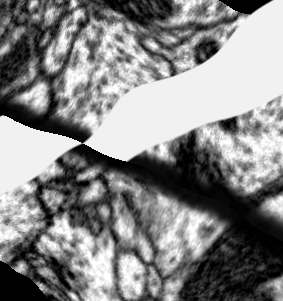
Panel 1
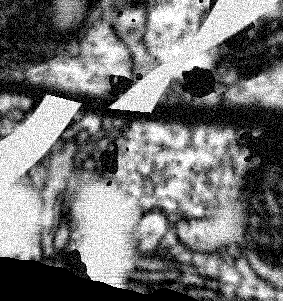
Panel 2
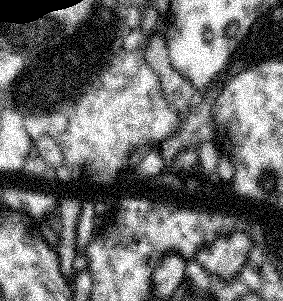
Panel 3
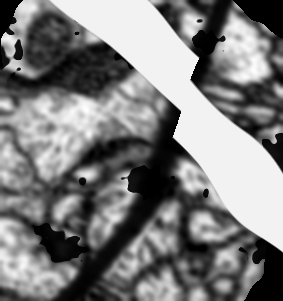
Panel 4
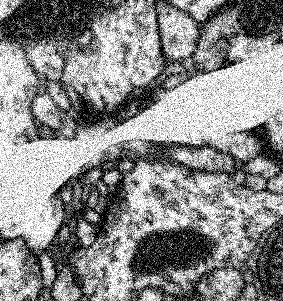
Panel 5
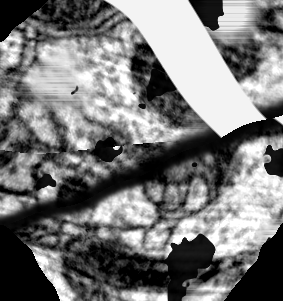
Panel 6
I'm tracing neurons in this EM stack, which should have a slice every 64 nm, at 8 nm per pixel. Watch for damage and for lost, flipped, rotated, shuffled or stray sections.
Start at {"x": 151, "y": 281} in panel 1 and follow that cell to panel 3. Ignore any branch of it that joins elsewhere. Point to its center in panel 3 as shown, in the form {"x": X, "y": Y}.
{"x": 49, "y": 149}

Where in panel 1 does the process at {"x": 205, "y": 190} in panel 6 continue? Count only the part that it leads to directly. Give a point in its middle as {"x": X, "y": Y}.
{"x": 131, "y": 270}

